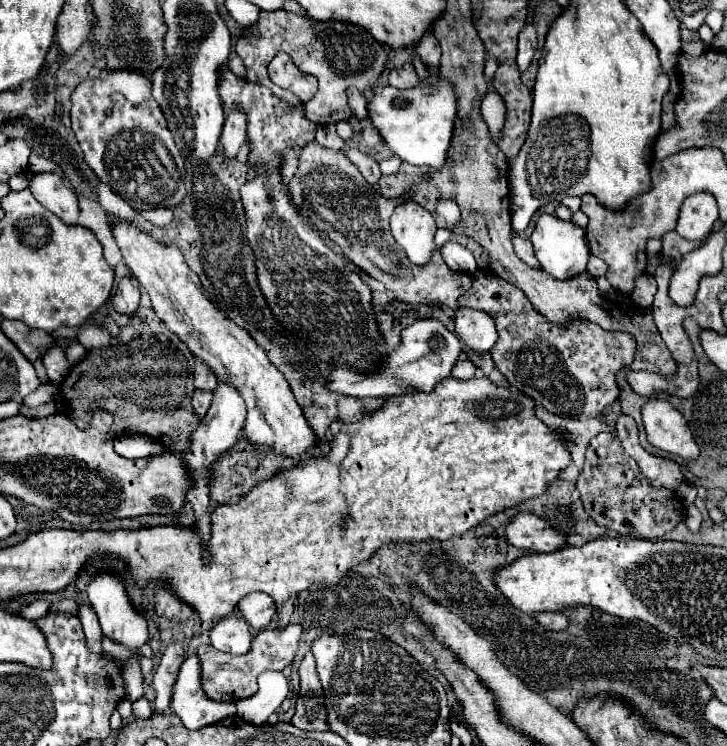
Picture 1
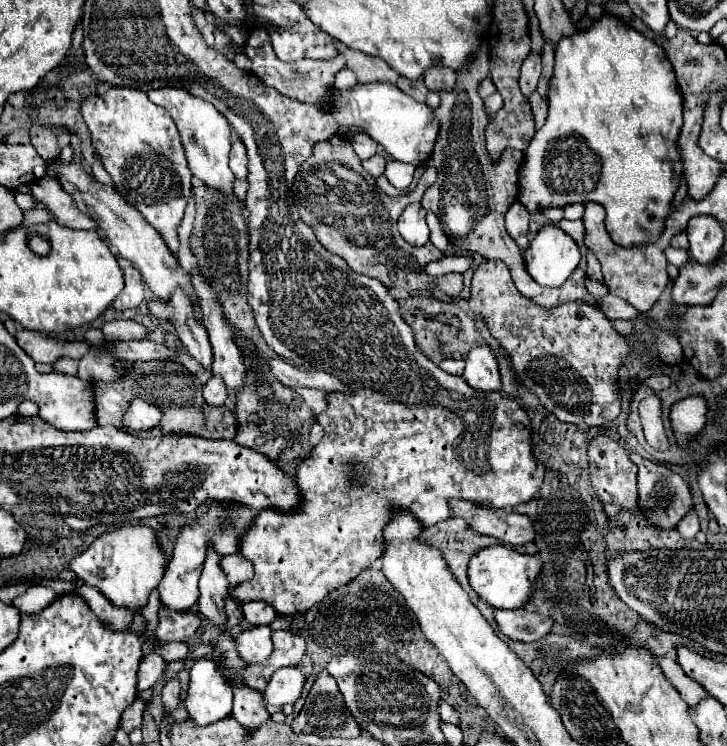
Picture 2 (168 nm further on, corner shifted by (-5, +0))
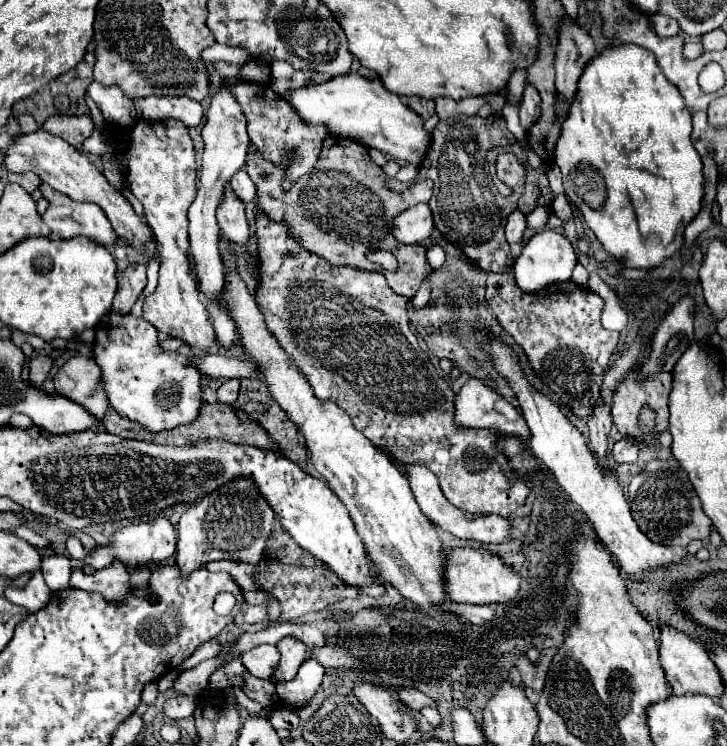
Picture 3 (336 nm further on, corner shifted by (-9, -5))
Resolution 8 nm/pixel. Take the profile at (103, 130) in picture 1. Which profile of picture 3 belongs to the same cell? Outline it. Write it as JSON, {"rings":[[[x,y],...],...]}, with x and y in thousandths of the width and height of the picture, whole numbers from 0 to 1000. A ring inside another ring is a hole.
{"rings":[[[191,161],[183,172],[164,177],[164,198],[175,214],[175,252],[199,276],[202,298],[216,322],[221,346],[219,381],[197,405],[197,426],[227,450],[243,450],[265,466],[290,469],[290,464],[296,464],[296,442],[290,437],[282,405],[276,405],[274,386],[265,383],[260,349],[254,343],[260,335],[257,282],[271,257],[268,209],[257,169],[243,161]]]}

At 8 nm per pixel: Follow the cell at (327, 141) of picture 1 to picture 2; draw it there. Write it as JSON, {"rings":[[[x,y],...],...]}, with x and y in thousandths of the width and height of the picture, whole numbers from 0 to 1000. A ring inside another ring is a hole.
{"rings":[[[513,208],[513,210],[508,210],[508,213],[502,213],[497,221],[499,221],[499,227],[502,229],[508,229],[513,237],[521,237],[521,235],[527,235],[527,229],[530,229],[530,210],[527,208]]]}

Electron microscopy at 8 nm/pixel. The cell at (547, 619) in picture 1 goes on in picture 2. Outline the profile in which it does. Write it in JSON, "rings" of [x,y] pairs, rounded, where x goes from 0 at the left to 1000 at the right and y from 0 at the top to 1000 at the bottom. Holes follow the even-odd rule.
{"rings":[[[722,816],[684,819],[681,832],[684,832],[686,846],[692,851],[711,857],[711,859],[722,859],[722,862],[739,859],[741,854],[750,854],[761,840],[758,827],[730,822],[730,819],[722,819]]]}

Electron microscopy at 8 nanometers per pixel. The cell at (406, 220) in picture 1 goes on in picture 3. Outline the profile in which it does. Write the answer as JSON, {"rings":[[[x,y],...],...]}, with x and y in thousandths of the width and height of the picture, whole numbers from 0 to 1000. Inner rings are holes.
{"rings":[[[574,273],[541,295],[541,316],[554,327],[587,322],[596,306],[596,287],[587,273]]]}

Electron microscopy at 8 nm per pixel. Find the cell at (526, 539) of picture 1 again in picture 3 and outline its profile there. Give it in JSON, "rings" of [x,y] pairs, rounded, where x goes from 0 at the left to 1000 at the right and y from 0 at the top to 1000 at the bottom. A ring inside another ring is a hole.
{"rings":[[[557,625],[557,638],[563,643],[563,651],[571,662],[571,670],[579,681],[579,686],[590,694],[593,702],[598,702],[601,708],[623,716],[626,721],[634,721],[634,724],[656,724],[662,729],[686,729],[686,727],[695,727],[700,724],[700,697],[689,694],[689,692],[651,692],[645,686],[637,686],[631,681],[626,681],[607,660],[604,654],[604,643],[601,638],[585,627],[585,625]]]}

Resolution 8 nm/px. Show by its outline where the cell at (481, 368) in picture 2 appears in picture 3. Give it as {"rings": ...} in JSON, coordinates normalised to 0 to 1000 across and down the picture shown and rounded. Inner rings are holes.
{"rings":[[[645,507],[645,512],[634,520],[634,525],[626,534],[626,566],[631,574],[678,574],[686,579],[697,579],[703,584],[728,587],[730,579],[725,574],[725,566],[708,544],[703,544],[697,536],[692,536],[681,523],[670,520],[664,509]]]}

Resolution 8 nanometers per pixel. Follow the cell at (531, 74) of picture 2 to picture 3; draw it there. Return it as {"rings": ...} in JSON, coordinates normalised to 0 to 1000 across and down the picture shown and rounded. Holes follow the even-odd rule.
{"rings":[[[725,113],[722,115],[722,123],[719,123],[719,134],[717,134],[717,169],[722,174],[728,174],[736,161],[741,158],[741,139],[744,139],[744,131],[741,131],[741,123],[736,121],[733,113]]]}

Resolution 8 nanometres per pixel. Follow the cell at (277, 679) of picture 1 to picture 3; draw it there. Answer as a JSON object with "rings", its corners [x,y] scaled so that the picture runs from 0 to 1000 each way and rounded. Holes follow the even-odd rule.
{"rings":[[[422,882],[403,912],[381,917],[381,930],[392,944],[420,946],[439,925],[444,903],[447,895],[433,882]]]}

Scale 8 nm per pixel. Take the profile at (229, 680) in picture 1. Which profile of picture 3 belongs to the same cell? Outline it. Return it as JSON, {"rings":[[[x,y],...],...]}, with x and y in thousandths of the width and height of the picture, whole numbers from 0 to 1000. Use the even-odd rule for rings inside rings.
{"rings":[[[392,853],[381,861],[381,869],[387,874],[387,890],[384,895],[378,898],[378,912],[381,914],[392,914],[392,912],[400,912],[406,909],[414,887],[420,885],[422,879],[422,869],[417,861],[411,861],[409,855],[403,853]]]}

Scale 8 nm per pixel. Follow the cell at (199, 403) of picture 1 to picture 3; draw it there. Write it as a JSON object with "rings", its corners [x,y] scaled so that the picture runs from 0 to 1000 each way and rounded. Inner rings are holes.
{"rings":[[[312,509],[301,523],[298,523],[298,536],[307,542],[320,542],[329,528],[329,509]]]}

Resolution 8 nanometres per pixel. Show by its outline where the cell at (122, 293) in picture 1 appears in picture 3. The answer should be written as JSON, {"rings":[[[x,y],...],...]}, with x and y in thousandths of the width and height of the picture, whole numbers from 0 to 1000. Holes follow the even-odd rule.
{"rings":[[[177,354],[169,365],[164,365],[161,370],[161,394],[158,394],[158,402],[155,402],[155,416],[158,418],[166,418],[166,421],[175,421],[188,397],[197,391],[199,381],[202,381],[202,370],[199,370],[199,362],[202,357],[199,354]]]}

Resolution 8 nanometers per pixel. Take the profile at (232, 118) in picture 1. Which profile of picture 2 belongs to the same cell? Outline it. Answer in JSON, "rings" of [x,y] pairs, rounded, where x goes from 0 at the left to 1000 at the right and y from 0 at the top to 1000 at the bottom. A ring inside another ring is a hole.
{"rings":[[[326,186],[318,197],[318,208],[315,208],[315,224],[320,229],[323,237],[340,237],[340,205],[337,205],[337,194],[331,194],[331,186]]]}

